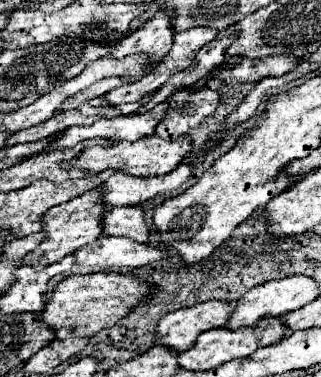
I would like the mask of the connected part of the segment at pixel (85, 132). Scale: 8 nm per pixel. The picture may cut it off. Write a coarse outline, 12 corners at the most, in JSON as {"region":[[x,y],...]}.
{"region":[[167,101],[143,115],[99,119],[67,129],[43,151],[83,139],[137,141],[153,135]]}

